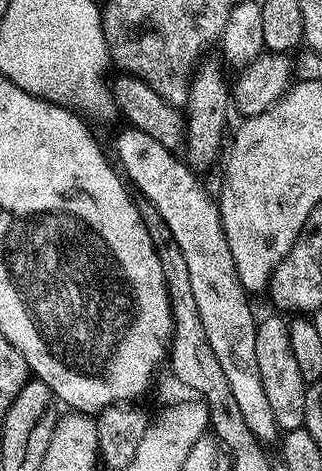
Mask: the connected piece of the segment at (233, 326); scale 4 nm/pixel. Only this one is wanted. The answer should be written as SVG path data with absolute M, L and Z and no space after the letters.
M132 126L126 129L126 132L117 136L116 163L124 179L134 189L137 187L136 191L147 197L151 206L155 206L155 210L159 210L163 222L167 222L167 230L171 230L171 238L175 238L175 242L179 242L179 250L183 250L183 258L187 261L187 274L191 274L191 290L195 294L196 304L199 305L199 318L203 318L203 330L207 330L207 342L211 342L211 350L215 350L215 358L219 358L219 366L223 366L223 375L231 386L231 394L235 394L235 402L239 402L239 410L247 421L247 427L262 442L273 439L276 441L279 429L275 422L275 414L271 414L271 405L267 403L263 378L259 374L259 357L255 355L255 330L259 320L258 317L253 317L253 308L249 305L250 297L239 282L235 258L231 258L231 246L227 246L227 238L221 225L221 211L217 209L217 200L209 197L208 190L197 182L198 175L180 155L163 147L158 140L151 138L151 134L143 130Z

